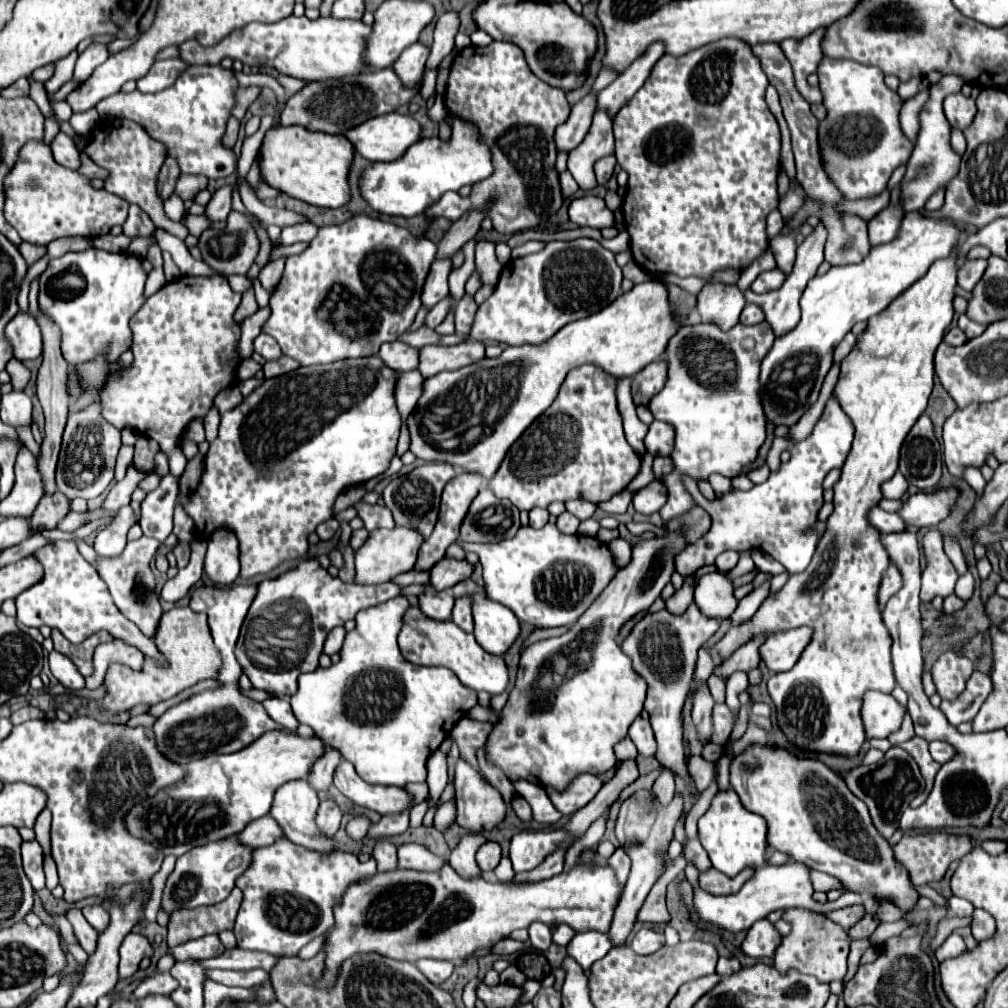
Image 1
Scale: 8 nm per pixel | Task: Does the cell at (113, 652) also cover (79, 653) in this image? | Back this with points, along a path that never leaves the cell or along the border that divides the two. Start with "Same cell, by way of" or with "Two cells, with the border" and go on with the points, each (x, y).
Two cells, with the border (86, 676), (93, 675), (93, 656), (95, 650), (97, 649), (97, 646), (100, 646), (102, 643), (108, 643), (108, 641), (112, 641), (112, 639)

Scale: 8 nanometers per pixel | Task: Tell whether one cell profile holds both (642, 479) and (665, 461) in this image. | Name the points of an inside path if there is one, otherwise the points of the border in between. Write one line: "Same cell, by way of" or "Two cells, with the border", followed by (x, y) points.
Two cells, with the border (654, 457), (652, 463), (652, 471), (655, 475), (655, 479)

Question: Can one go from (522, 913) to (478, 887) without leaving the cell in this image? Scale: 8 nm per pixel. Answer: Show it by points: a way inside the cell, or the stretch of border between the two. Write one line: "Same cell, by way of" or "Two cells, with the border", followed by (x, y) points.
Same cell, by way of (500, 901)

